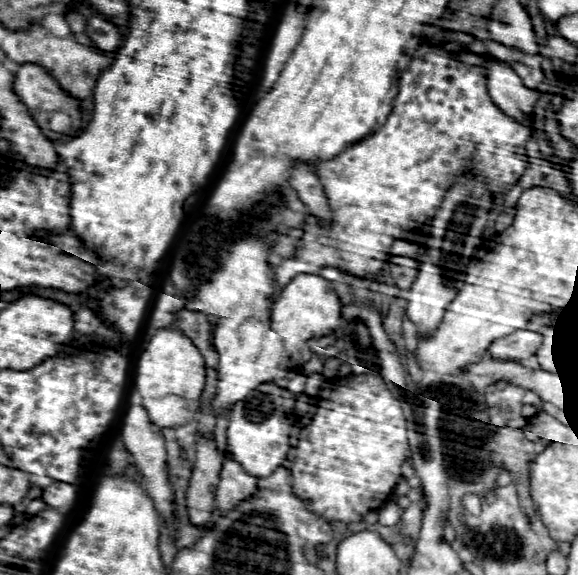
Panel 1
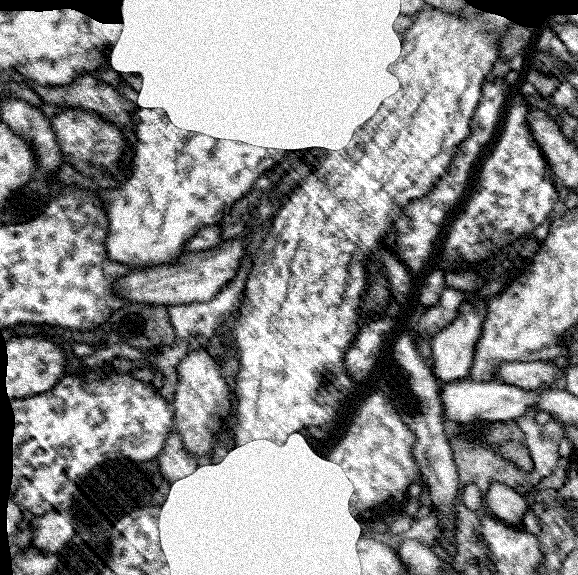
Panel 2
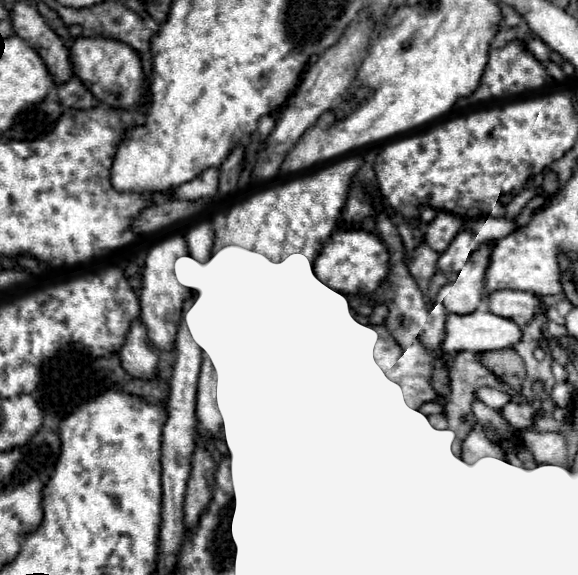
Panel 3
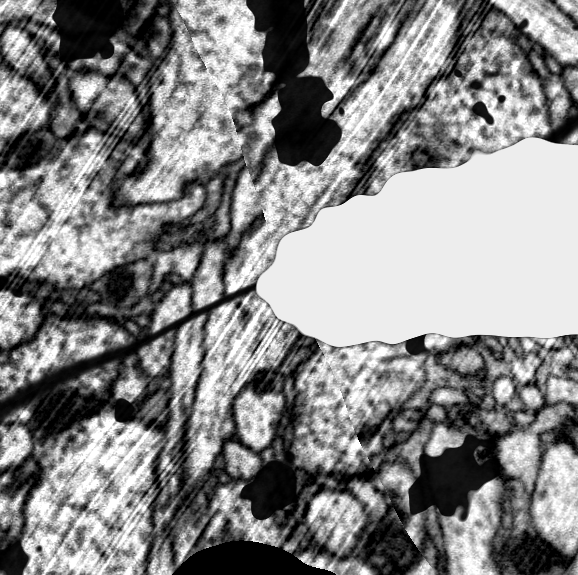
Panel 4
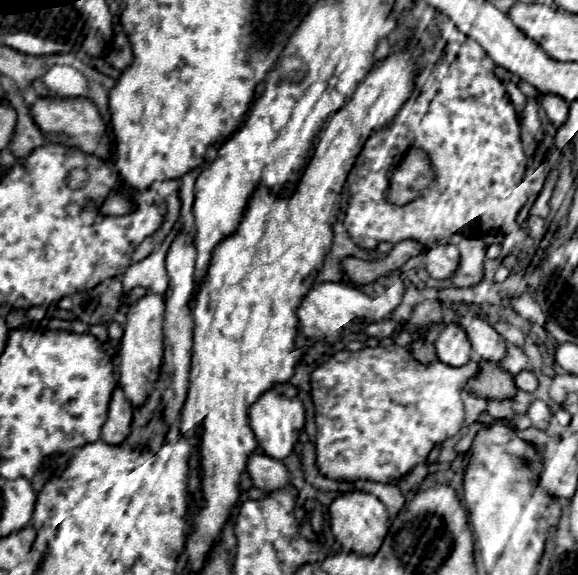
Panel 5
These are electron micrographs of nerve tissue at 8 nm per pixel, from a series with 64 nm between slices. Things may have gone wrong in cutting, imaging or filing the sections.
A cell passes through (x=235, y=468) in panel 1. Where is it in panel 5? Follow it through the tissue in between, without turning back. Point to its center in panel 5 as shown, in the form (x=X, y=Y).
(x=269, y=475)

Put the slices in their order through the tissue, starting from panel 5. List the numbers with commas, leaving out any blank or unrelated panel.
5, 4, 3, 2, 1

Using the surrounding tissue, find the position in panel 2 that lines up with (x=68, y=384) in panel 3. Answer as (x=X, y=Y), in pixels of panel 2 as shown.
(x=105, y=497)

